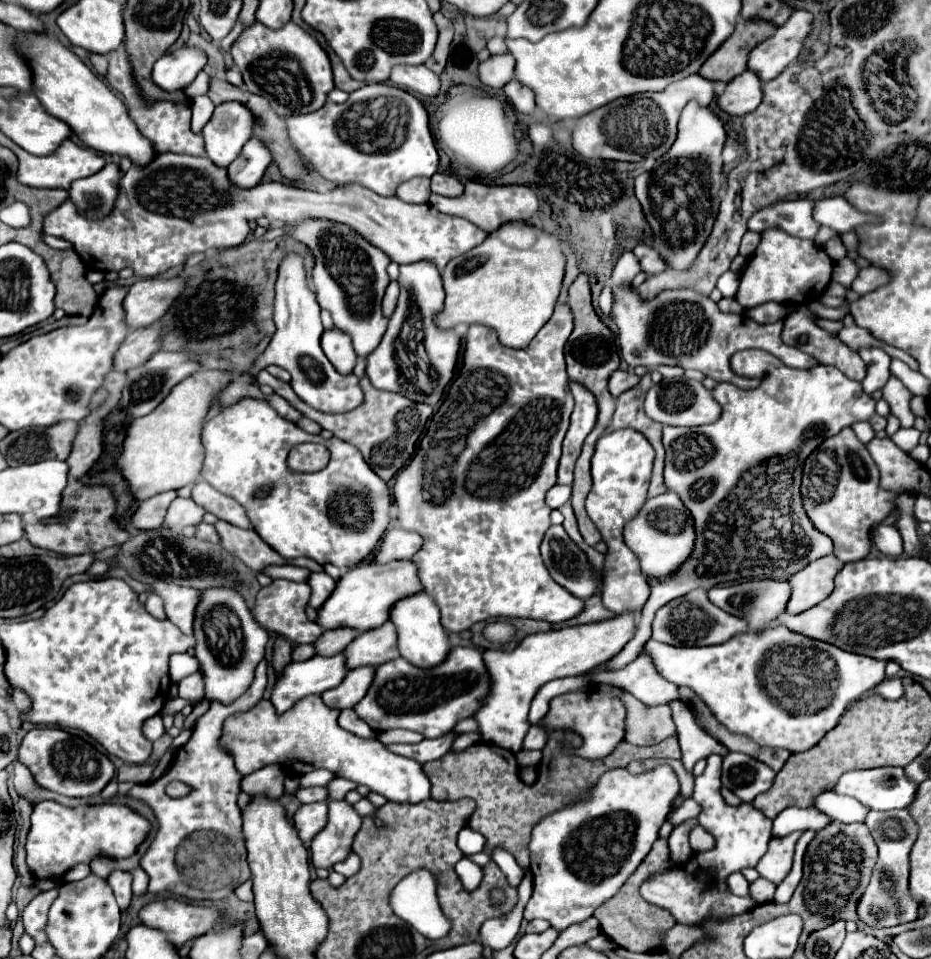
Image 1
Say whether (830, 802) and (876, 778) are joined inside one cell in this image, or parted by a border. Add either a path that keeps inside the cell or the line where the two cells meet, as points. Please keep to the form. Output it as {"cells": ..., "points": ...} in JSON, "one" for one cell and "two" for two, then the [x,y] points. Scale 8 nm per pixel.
{"cells":"two","points":[[833,790],[836,793],[839,793],[840,795],[855,797],[860,803],[862,803],[862,805],[866,805],[866,807],[869,807],[871,810]]}

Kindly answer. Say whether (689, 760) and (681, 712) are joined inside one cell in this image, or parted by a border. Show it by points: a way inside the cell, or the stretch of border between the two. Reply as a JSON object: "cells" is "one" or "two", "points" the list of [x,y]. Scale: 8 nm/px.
{"cells":"one","points":[[694,736]]}

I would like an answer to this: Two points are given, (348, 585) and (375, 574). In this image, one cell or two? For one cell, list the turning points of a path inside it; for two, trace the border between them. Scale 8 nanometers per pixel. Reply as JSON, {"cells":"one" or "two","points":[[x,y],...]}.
{"cells":"one","points":[[361,574]]}

